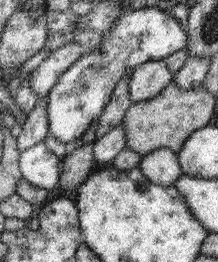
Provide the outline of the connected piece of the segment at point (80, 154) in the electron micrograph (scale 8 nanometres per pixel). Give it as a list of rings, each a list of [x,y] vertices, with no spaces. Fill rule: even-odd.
[[[93,143],[77,146],[72,153],[65,155],[60,173],[60,193],[76,194],[80,185],[86,182],[98,166],[94,158]]]

